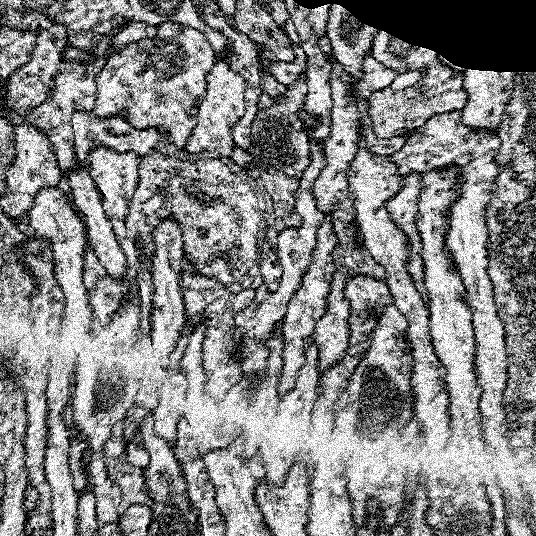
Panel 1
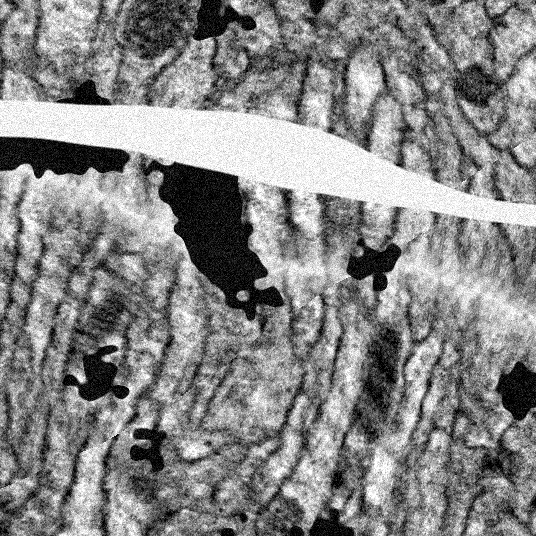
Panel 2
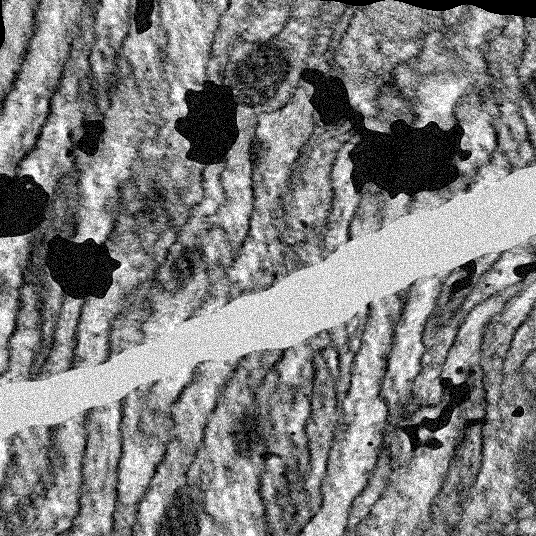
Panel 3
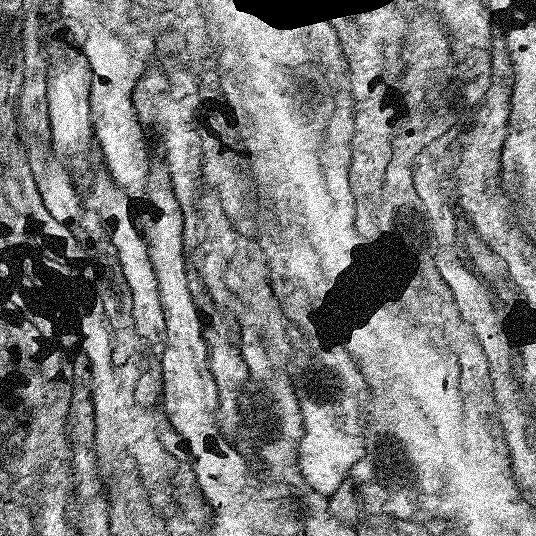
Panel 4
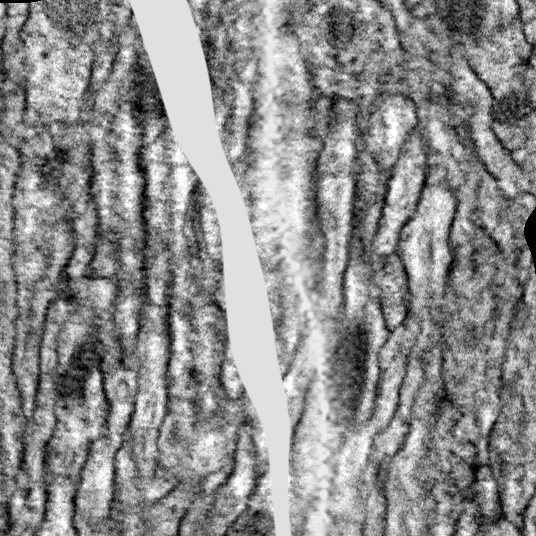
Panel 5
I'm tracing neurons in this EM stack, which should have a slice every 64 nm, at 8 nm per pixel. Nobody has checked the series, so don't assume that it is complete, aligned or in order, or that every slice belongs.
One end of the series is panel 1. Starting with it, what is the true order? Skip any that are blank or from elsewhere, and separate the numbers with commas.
1, 5, 2, 3, 4

